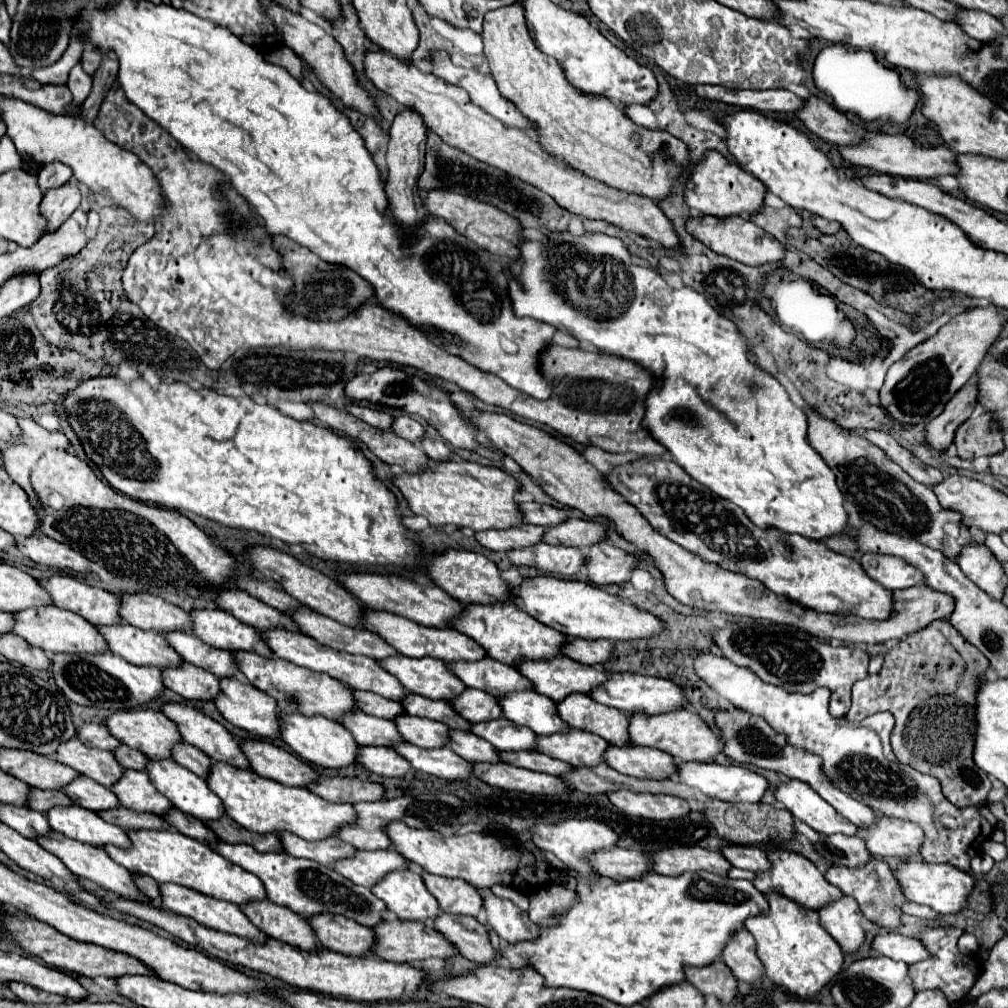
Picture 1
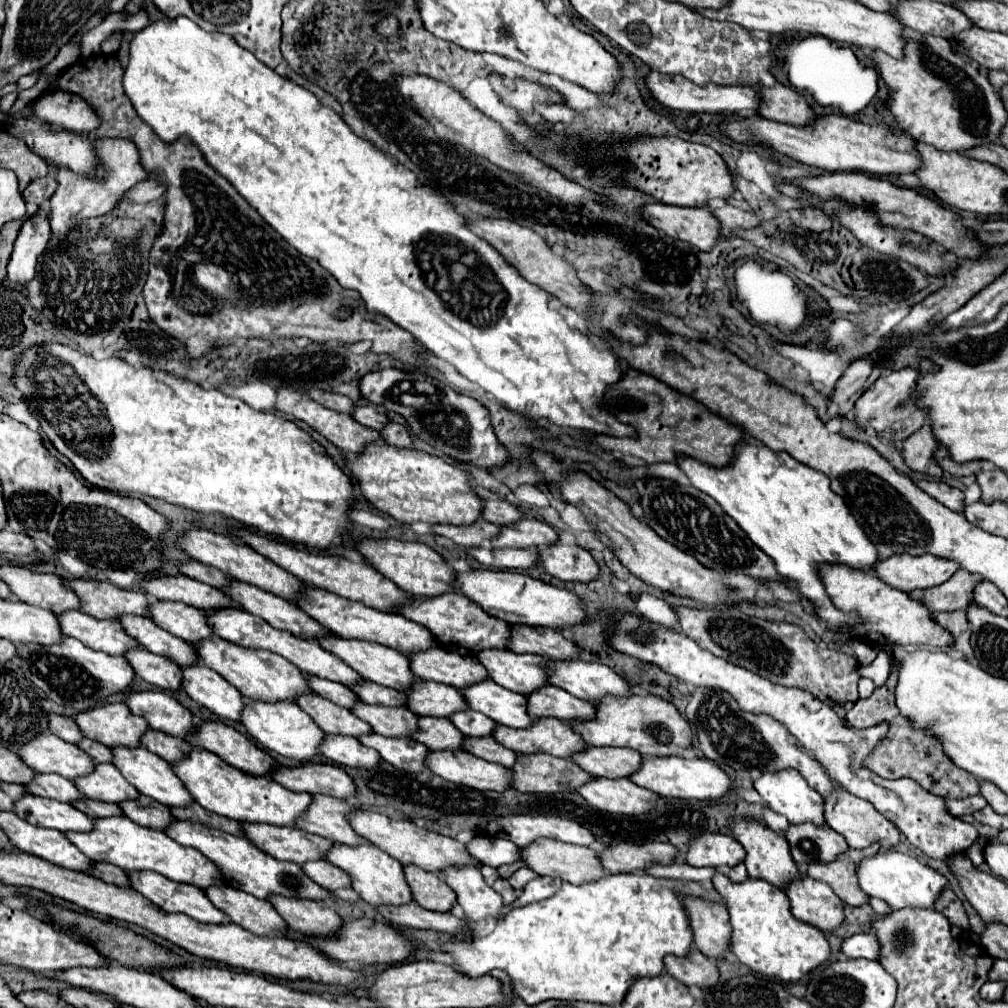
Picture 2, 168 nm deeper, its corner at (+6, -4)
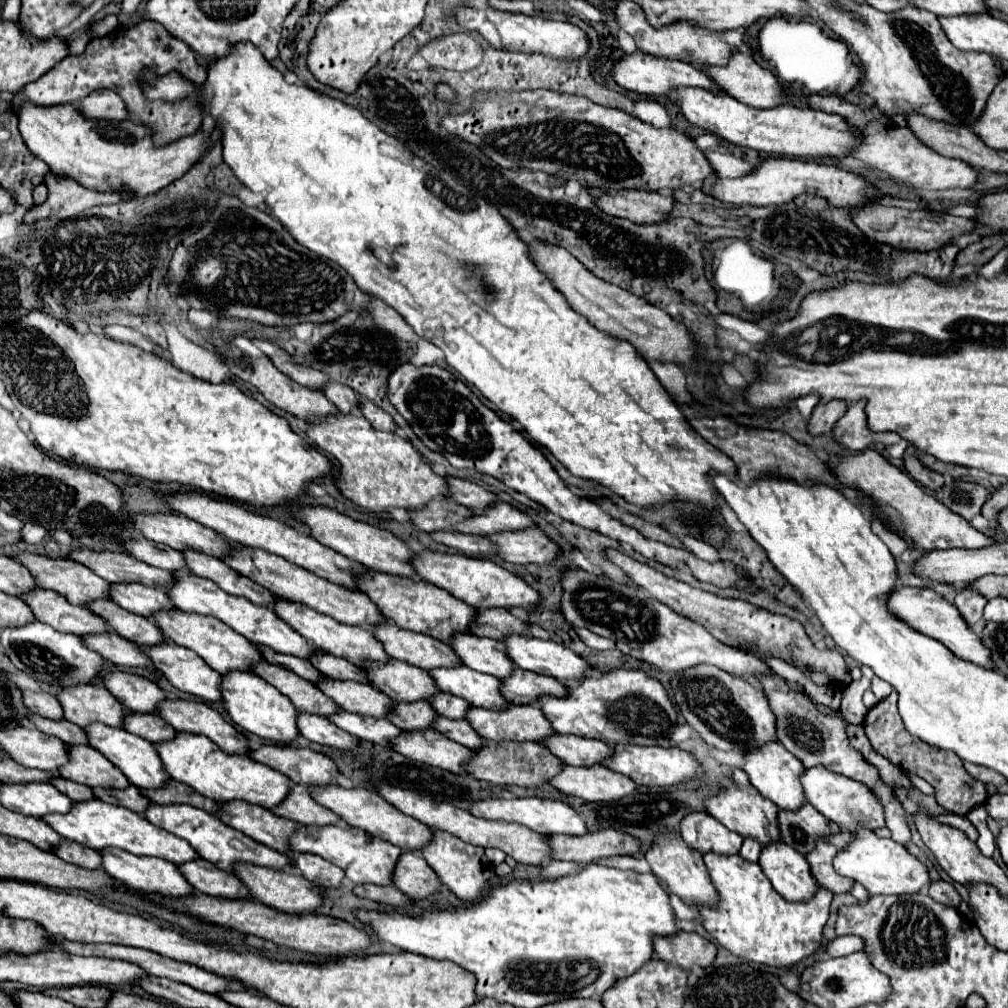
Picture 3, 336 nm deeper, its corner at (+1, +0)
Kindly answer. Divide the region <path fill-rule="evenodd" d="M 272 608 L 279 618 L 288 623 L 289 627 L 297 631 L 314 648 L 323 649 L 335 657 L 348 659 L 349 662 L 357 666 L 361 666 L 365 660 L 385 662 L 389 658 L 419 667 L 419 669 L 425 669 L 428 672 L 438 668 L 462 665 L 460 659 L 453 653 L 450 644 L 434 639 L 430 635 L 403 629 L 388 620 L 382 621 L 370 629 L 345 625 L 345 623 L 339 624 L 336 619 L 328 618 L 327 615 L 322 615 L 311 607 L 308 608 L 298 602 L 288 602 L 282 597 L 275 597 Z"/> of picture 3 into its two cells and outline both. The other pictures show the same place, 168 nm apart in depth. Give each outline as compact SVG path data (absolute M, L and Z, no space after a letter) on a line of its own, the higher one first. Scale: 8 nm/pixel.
M275 597L272 605L273 611L289 627L297 631L301 637L310 642L314 648L323 649L335 657L348 659L354 665L361 666L365 660L373 660L385 662L389 659L386 655L383 645L378 642L378 639L373 636L371 630L362 626L339 624L336 619L328 618L327 615L322 615L319 611L314 611L311 607L306 607L302 603L288 602L282 597Z
M388 620L370 627L370 630L383 645L390 659L408 663L428 672L462 665L450 644L434 639L430 635L403 629Z

